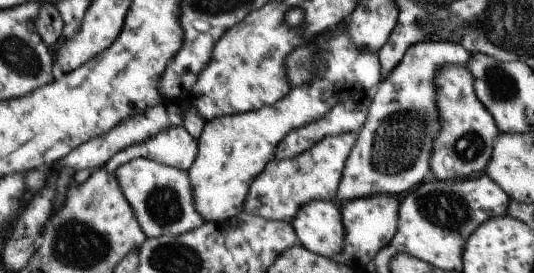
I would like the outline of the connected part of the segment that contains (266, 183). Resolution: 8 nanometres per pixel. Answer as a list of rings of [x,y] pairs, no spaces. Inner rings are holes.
[[[359,132],[344,133],[326,137],[308,152],[295,159],[276,159],[251,186],[245,203],[245,212],[268,220],[279,220],[292,224],[302,205],[310,201],[323,200],[337,202],[337,195],[347,161],[356,146]]]

